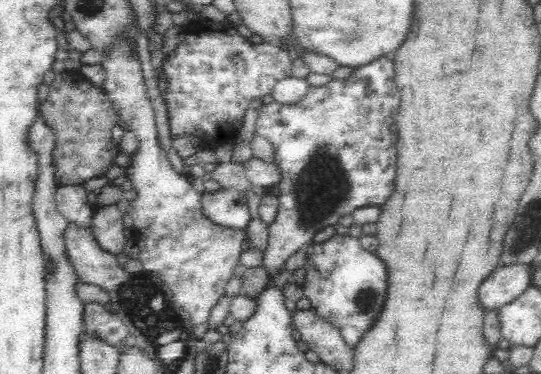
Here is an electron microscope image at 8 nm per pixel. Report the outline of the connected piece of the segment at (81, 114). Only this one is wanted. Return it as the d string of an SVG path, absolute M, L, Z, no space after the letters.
M79 69L57 71L48 85L49 93L43 101L38 101L38 112L45 123L55 132L55 180L58 184L81 184L92 177L103 176L113 165L115 157L121 153L118 144L113 142L111 129L117 125L115 109L107 99L105 90L99 84L87 80Z

